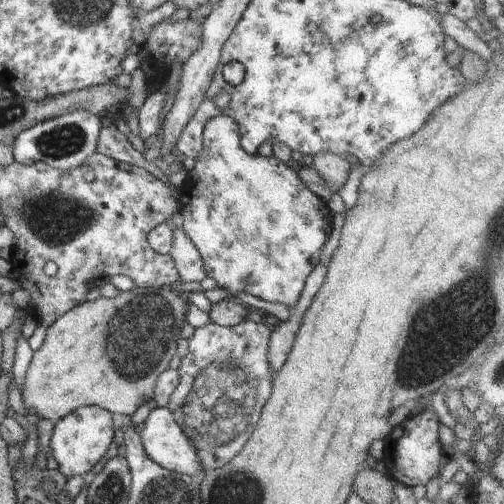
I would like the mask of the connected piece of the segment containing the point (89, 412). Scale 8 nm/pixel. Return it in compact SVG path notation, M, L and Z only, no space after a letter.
M99 407L78 408L54 425L50 452L58 463L57 470L66 478L86 475L90 470L98 469L110 444L119 438L118 432L113 430L111 414Z

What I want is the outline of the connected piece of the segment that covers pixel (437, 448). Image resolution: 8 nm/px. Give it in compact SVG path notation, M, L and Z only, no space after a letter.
M432 408L408 416L401 424L394 426L392 431L383 439L384 456L383 463L386 467L386 475L394 482L406 487L426 485L430 478L440 480L443 467L440 459L443 458L442 446L439 441L438 424L435 411Z

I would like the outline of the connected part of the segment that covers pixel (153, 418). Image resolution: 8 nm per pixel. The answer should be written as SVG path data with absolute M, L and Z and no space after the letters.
M154 408L144 420L140 432L143 450L155 464L169 472L184 474L196 480L202 478L205 470L199 464L194 446L191 446L190 440L182 433L168 408Z

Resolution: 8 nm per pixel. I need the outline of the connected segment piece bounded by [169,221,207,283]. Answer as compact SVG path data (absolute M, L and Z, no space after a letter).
M171 221L169 224L173 228L173 244L169 255L178 270L179 279L184 283L201 283L207 278L201 255L187 238L184 230L176 230Z

